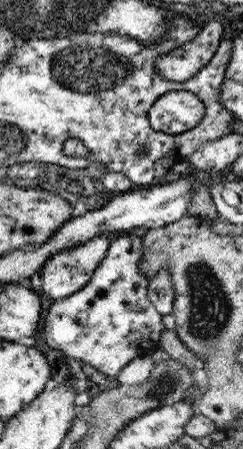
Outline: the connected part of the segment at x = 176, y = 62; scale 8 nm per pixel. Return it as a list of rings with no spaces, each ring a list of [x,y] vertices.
[[[210,18],[208,25],[203,26],[193,40],[156,60],[158,73],[164,79],[175,82],[183,82],[195,76],[214,56],[222,41],[221,36],[222,23]]]

